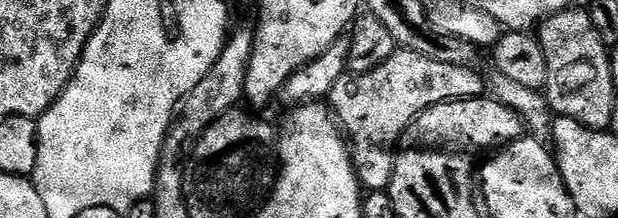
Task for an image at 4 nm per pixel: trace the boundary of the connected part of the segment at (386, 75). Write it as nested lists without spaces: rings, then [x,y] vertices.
[[[399,47],[390,55],[384,63],[376,66],[376,70],[368,70],[367,72],[360,72],[357,74],[347,74],[336,78],[336,82],[332,86],[328,97],[329,107],[332,109],[343,133],[348,137],[349,147],[352,149],[354,158],[354,166],[358,169],[358,183],[362,185],[367,193],[371,192],[385,192],[390,187],[392,182],[392,174],[394,173],[394,158],[398,150],[398,141],[401,140],[402,135],[408,130],[408,126],[420,114],[424,114],[424,110],[428,110],[437,104],[443,104],[445,100],[477,100],[487,91],[488,84],[482,76],[477,72],[477,67],[467,66],[464,64],[445,64],[436,58],[428,58],[419,52],[413,52],[411,48]]]

